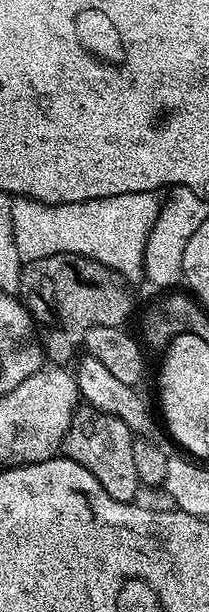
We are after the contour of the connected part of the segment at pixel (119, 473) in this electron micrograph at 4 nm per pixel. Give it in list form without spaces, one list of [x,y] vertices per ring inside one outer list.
[[[82,404],[73,413],[71,427],[67,427],[61,448],[64,456],[79,463],[79,467],[87,467],[87,471],[99,479],[103,491],[107,491],[111,499],[133,503],[138,500],[137,489],[142,488],[139,471],[135,471],[134,440],[135,434],[127,427],[127,423],[123,423],[123,419]]]

